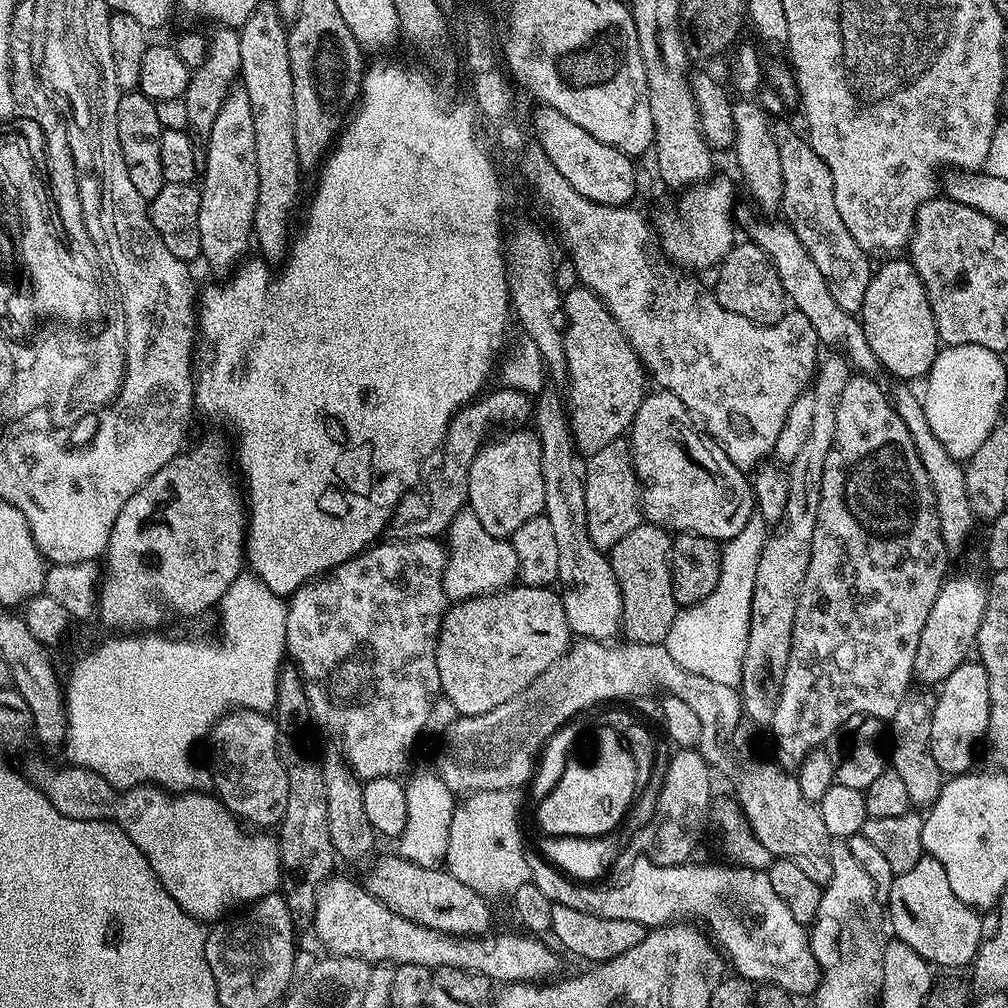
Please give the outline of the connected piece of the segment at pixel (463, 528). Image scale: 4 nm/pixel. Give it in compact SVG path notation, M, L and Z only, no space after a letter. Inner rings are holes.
M471 510L460 512L458 518L454 518L446 533L446 547L448 565L444 571L444 589L449 601L459 602L489 596L517 583L520 567L511 539L494 538L494 534L483 528L482 522L478 522Z

